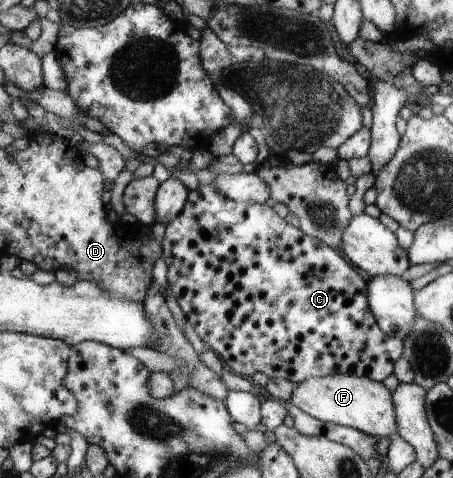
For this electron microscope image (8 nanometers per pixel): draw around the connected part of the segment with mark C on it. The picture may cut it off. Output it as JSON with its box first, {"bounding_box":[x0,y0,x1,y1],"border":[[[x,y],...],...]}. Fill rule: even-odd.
{"bounding_box":[162,184,404,385],"border":[[[213,184],[198,185],[188,191],[187,201],[182,212],[167,224],[162,240],[164,262],[167,266],[167,282],[170,282],[172,296],[176,298],[185,320],[194,328],[194,332],[204,340],[223,362],[224,368],[238,376],[252,378],[256,372],[263,372],[269,379],[284,379],[295,385],[310,377],[321,377],[333,374],[370,377],[372,380],[383,382],[396,369],[396,362],[404,356],[404,340],[386,333],[376,321],[369,309],[368,289],[366,280],[350,266],[340,251],[334,250],[319,240],[306,236],[296,226],[284,222],[268,204],[250,204],[244,206],[242,201],[235,201],[214,188]]]}

